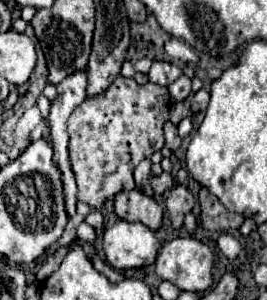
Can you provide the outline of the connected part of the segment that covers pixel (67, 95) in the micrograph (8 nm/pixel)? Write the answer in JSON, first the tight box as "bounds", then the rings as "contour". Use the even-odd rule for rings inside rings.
{"bounds":[50,72,86,216],"contour":[[[78,72],[62,80],[58,86],[58,96],[50,108],[50,126],[52,126],[52,146],[54,146],[54,160],[58,170],[62,172],[64,182],[64,196],[66,196],[66,210],[68,216],[76,212],[76,182],[68,160],[68,134],[66,134],[66,120],[72,110],[84,102],[86,98],[86,74]]]}

